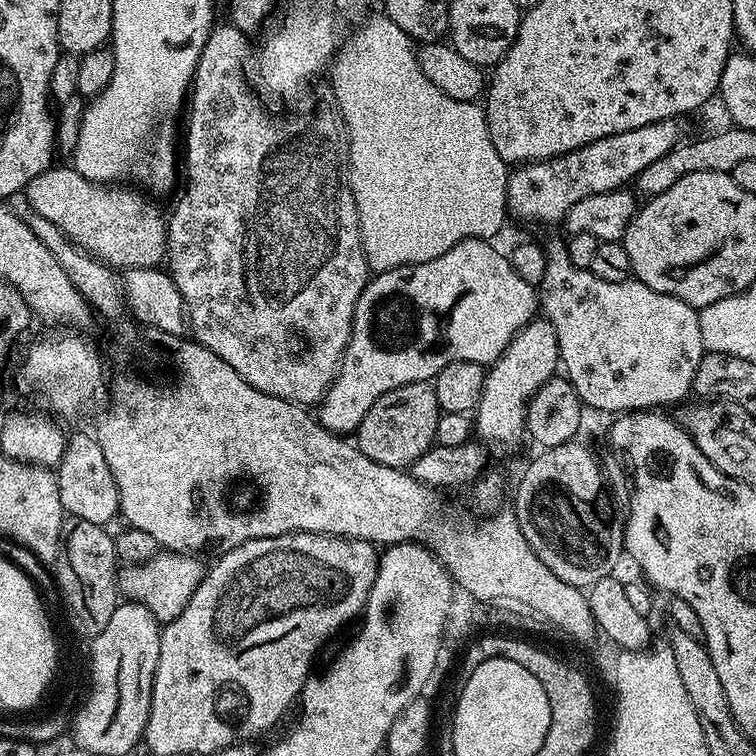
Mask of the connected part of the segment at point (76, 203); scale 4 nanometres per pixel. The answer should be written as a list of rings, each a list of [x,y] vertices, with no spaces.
[[[53,166],[38,174],[38,178],[30,178],[23,193],[35,213],[54,222],[70,242],[97,260],[116,270],[154,268],[165,259],[168,250],[166,216],[154,201],[147,200],[152,198],[135,190],[140,191],[116,182],[99,184],[82,178],[71,166]]]

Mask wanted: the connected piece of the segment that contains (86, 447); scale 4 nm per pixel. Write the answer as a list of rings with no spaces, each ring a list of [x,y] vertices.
[[[76,432],[72,436],[71,433],[54,471],[58,494],[67,515],[86,518],[86,522],[105,526],[111,525],[112,519],[117,519],[120,510],[118,486],[114,482],[114,474],[110,474],[110,466],[106,466],[106,458],[102,458],[102,446],[98,446],[95,435]]]

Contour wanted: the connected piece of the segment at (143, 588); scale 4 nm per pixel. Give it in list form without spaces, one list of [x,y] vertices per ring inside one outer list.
[[[167,550],[157,551],[145,564],[124,564],[118,572],[118,588],[124,592],[129,601],[141,604],[150,610],[157,622],[167,622],[178,618],[190,602],[194,590],[202,582],[206,571],[201,557],[186,552],[169,552]]]

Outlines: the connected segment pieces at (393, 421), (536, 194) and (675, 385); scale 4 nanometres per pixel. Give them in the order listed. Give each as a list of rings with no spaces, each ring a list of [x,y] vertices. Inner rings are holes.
[[[419,380],[398,386],[378,398],[362,418],[354,433],[357,448],[374,462],[391,468],[407,469],[427,450],[436,444],[436,430],[440,417],[438,398],[431,383]]]
[[[676,120],[654,122],[650,126],[638,126],[638,130],[626,130],[622,134],[610,134],[606,138],[598,138],[576,150],[570,150],[552,160],[534,160],[531,164],[513,167],[508,173],[508,210],[520,220],[533,220],[536,224],[557,224],[568,215],[574,202],[582,202],[582,198],[590,198],[590,194],[612,192],[616,188],[631,185],[650,162],[662,158],[671,148],[681,143],[679,123]]]
[[[552,240],[546,244],[548,257],[546,258],[546,274],[542,274],[542,282],[538,285],[538,308],[542,313],[543,319],[549,320],[554,326],[554,334],[558,338],[560,347],[560,364],[562,365],[563,375],[574,386],[578,394],[581,405],[597,408],[600,412],[612,412],[611,414],[623,414],[635,412],[637,410],[660,410],[663,404],[676,404],[684,395],[692,392],[694,374],[698,374],[698,362],[702,362],[706,351],[702,342],[702,326],[700,325],[700,313],[695,308],[691,308],[686,302],[674,298],[670,294],[662,294],[658,290],[650,290],[641,280],[633,279],[631,282],[615,284],[606,282],[598,278],[587,267],[578,265],[572,261],[572,256],[568,253],[568,248],[558,241]]]

